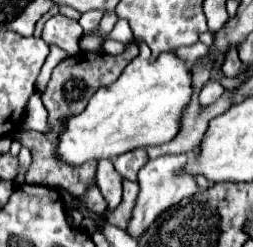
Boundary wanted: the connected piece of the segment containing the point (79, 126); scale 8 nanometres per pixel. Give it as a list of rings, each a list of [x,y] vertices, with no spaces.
[[[118,20],[103,42],[109,39],[123,44],[135,43],[139,46],[139,56],[127,64],[123,74],[113,84],[99,88],[79,116],[69,118],[57,146],[57,156],[73,166],[79,166],[87,160],[117,158],[119,154],[135,148],[159,146],[173,140],[181,130],[185,108],[193,96],[193,78],[189,78],[185,60],[165,52],[157,58],[157,62],[151,64],[149,48],[144,42],[135,39],[125,20]]]

